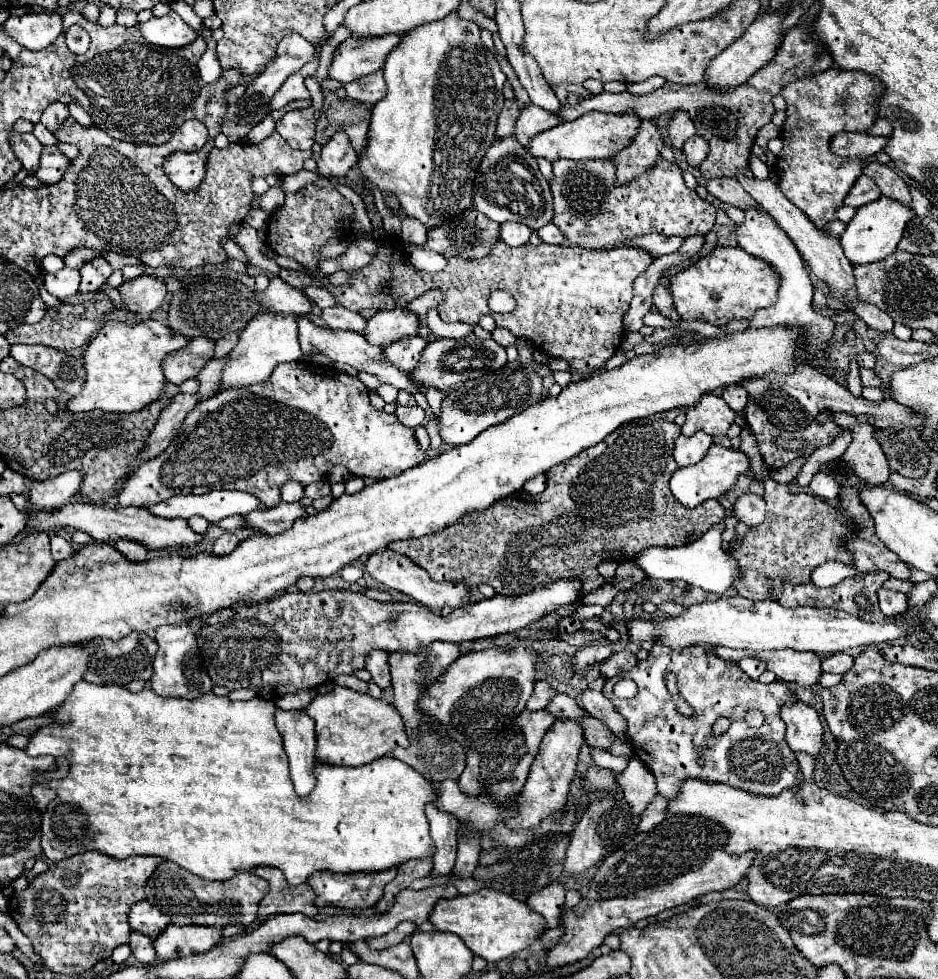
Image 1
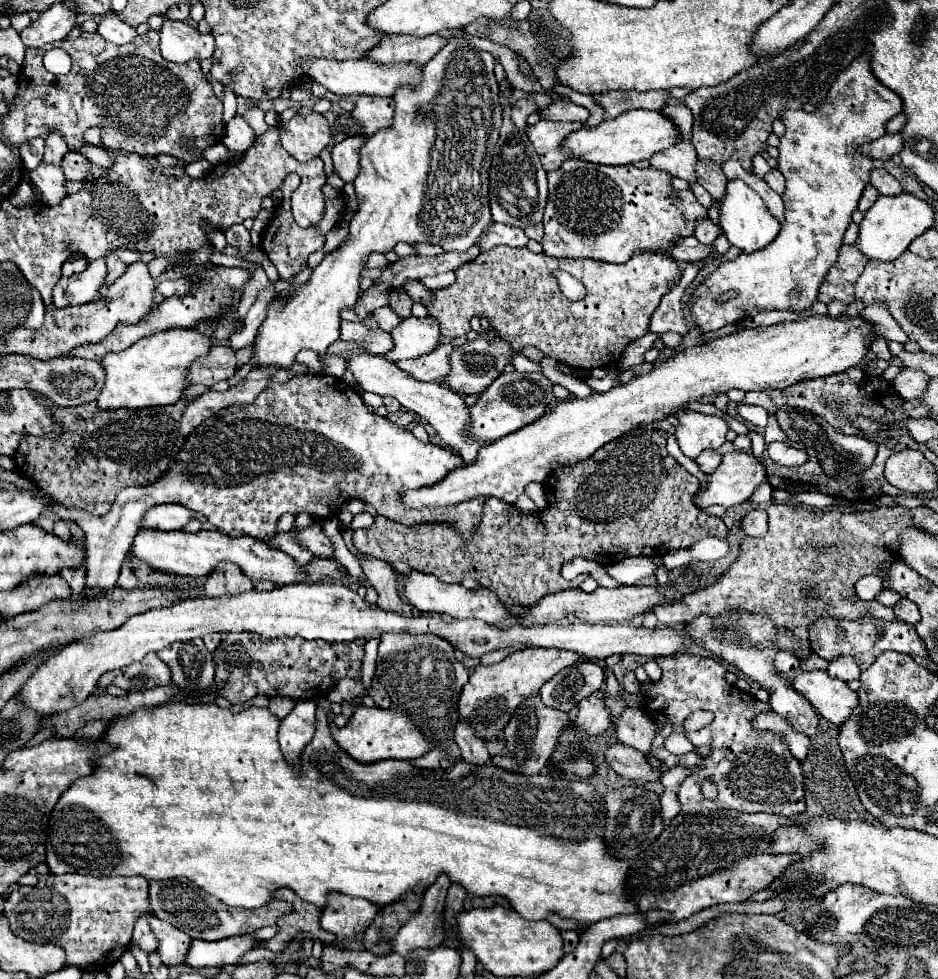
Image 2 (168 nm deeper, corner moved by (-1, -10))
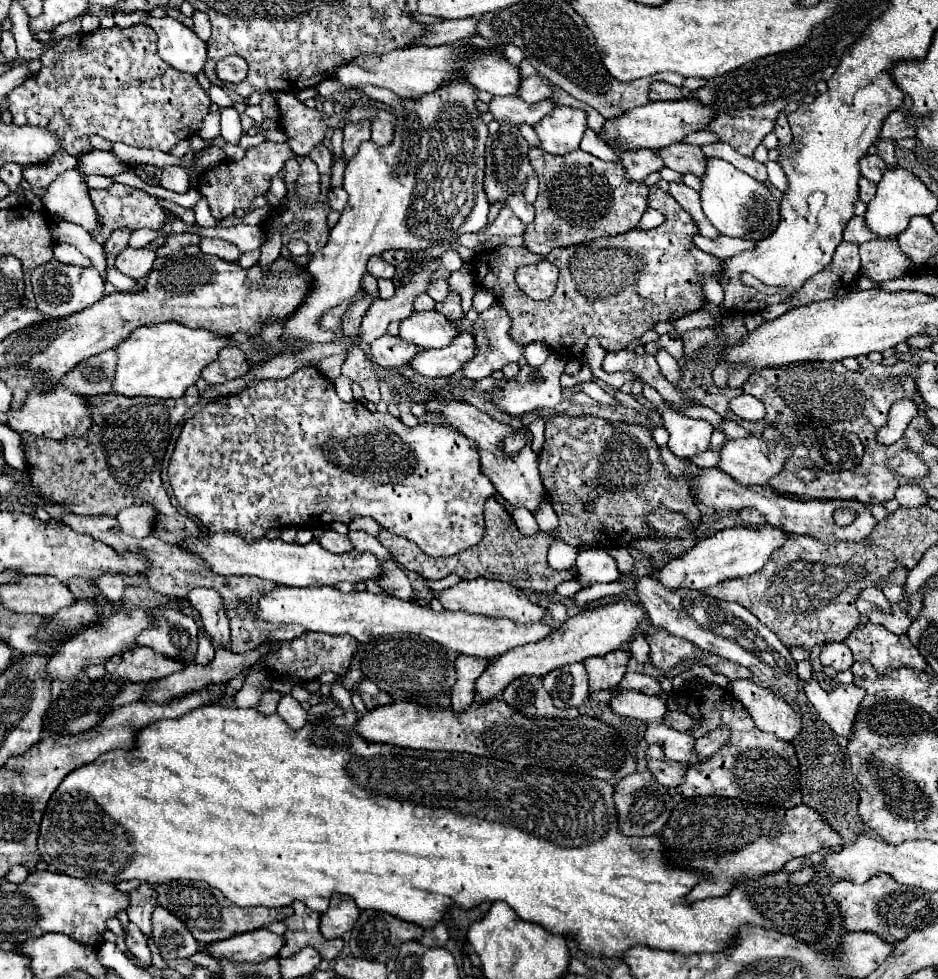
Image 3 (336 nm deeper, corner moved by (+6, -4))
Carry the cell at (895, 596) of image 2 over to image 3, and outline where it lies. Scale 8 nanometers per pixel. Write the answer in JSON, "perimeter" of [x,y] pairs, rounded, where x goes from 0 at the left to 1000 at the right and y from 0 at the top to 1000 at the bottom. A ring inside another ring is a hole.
{"perimeter":[[[932,599],[921,601],[921,603],[917,605],[917,611],[919,611],[919,613],[930,615],[930,617],[932,617],[932,619],[936,619],[940,625],[947,625],[947,621],[949,621],[949,615],[945,613],[945,609],[940,607],[940,603],[938,603],[938,601],[932,601]]]}

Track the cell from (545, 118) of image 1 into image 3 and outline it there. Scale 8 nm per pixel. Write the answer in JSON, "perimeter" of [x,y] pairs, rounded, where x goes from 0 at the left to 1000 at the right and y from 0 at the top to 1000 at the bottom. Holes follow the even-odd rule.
{"perimeter":[[[593,108],[588,116],[580,118],[569,133],[576,141],[576,151],[584,157],[606,157],[618,149],[620,137],[627,131],[625,114],[610,108]]]}

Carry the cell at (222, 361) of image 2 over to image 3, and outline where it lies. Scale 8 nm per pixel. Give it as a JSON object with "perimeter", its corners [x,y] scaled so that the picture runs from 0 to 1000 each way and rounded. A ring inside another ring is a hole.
{"perimeter":[[[243,353],[235,360],[232,368],[222,372],[215,380],[215,386],[222,392],[239,392],[243,388],[256,386],[267,378],[262,362],[254,353]]]}

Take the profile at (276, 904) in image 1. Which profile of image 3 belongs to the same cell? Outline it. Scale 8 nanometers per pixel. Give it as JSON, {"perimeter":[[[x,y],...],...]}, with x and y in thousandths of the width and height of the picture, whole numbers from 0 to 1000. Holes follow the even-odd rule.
{"perimeter":[[[313,921],[311,927],[313,927],[313,936],[303,940],[303,944],[307,946],[307,952],[303,954],[305,964],[303,964],[303,968],[299,970],[296,977],[307,979],[307,977],[313,977],[316,972],[320,972],[322,968],[330,966],[345,981],[358,979],[365,972],[365,960],[362,958],[348,960],[341,954],[341,950],[339,950],[341,934],[330,930],[330,927],[326,927],[322,921]]]}

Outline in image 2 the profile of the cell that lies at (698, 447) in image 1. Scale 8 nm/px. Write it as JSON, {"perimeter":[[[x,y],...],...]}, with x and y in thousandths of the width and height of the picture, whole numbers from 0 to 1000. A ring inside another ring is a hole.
{"perimeter":[[[749,460],[749,464],[745,464],[745,468],[741,468],[741,472],[752,484],[758,484],[767,476],[769,466],[762,460]]]}

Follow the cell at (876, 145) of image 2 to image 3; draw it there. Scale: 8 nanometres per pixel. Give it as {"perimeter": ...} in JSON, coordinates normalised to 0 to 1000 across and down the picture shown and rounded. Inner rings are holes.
{"perimeter":[[[953,112],[947,116],[947,121],[942,123],[942,129],[940,129],[940,135],[938,135],[938,141],[949,141],[949,143],[962,143],[962,141],[970,141],[970,139],[977,139],[974,131],[966,125],[968,116],[962,114],[962,112]]]}

